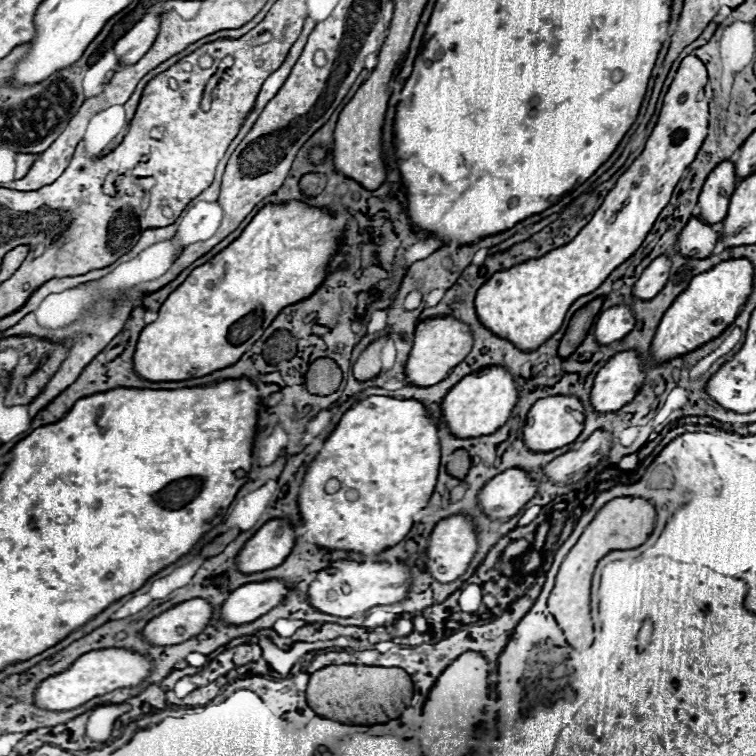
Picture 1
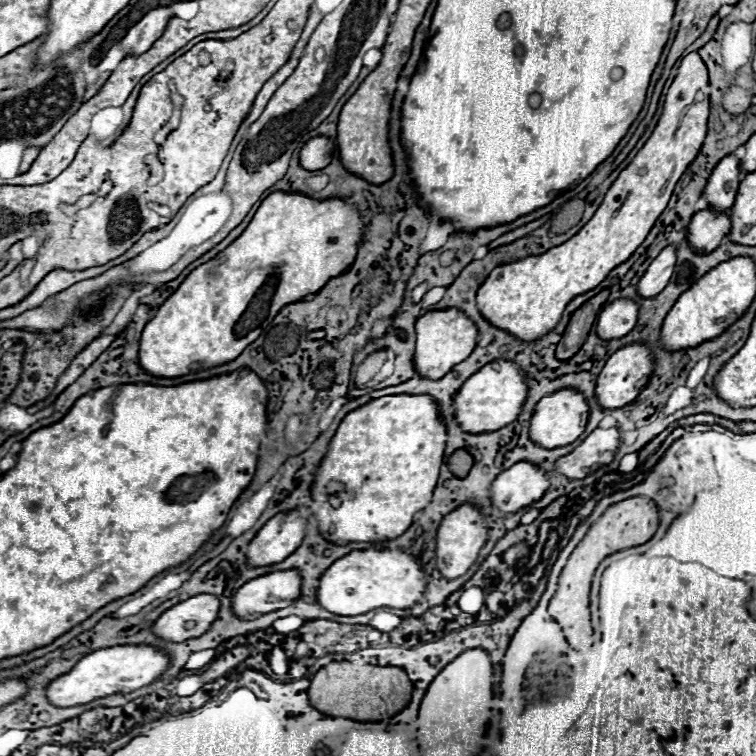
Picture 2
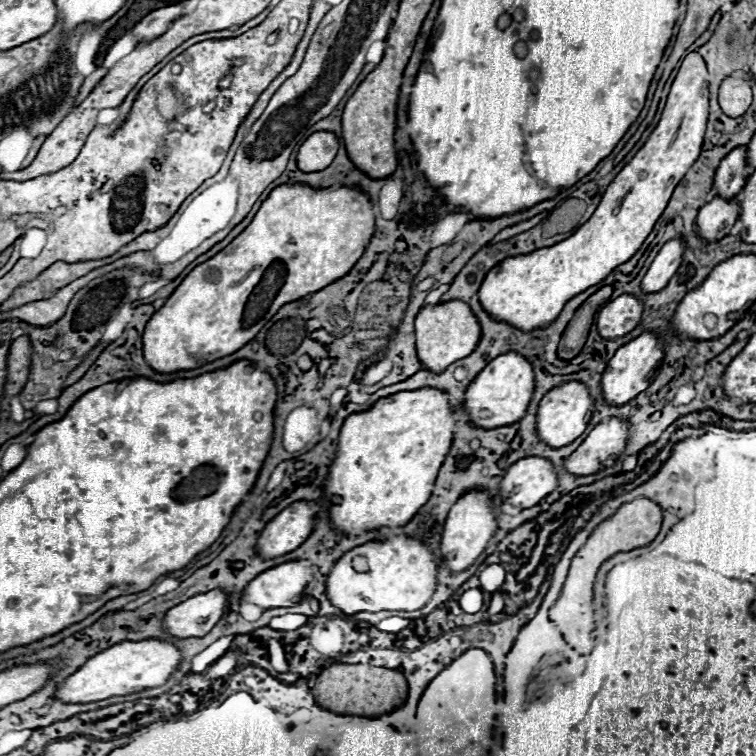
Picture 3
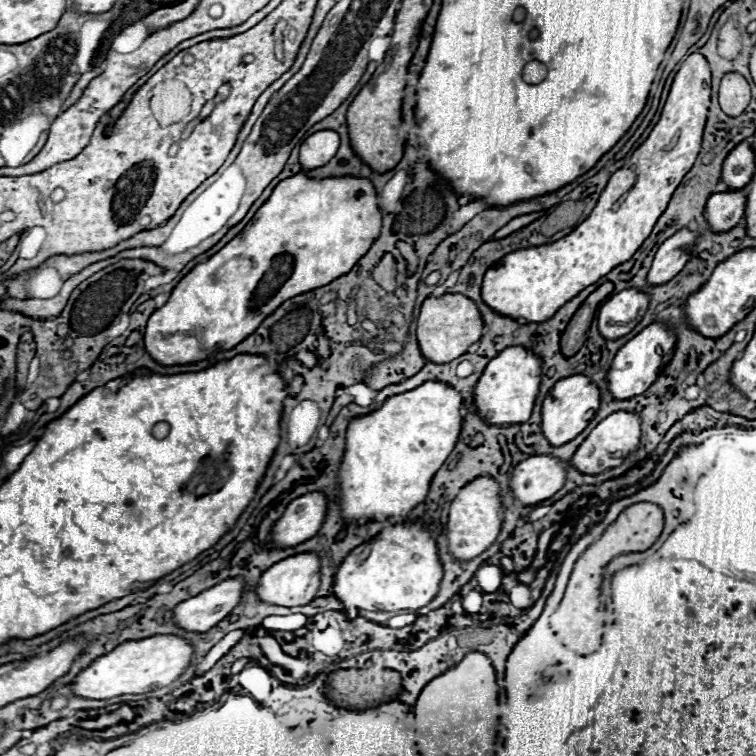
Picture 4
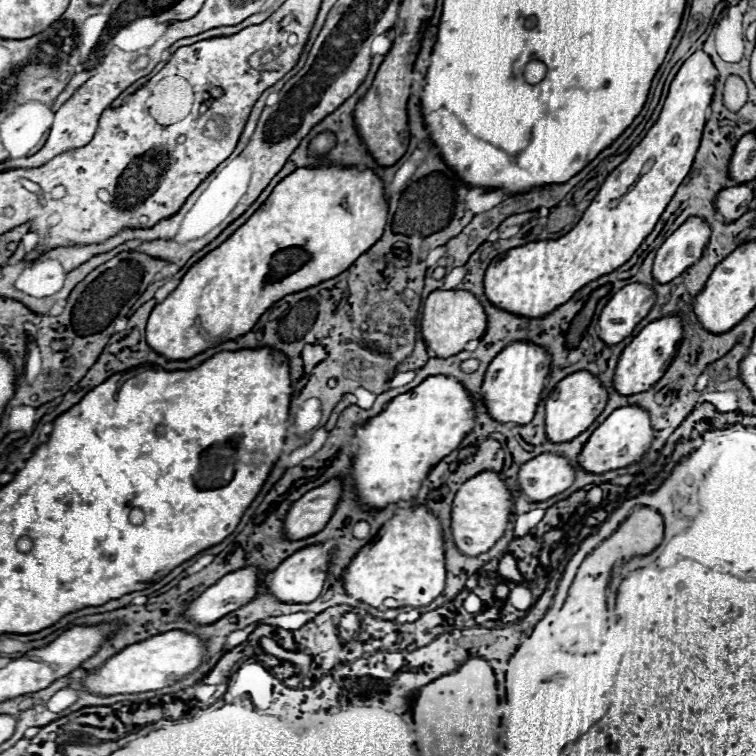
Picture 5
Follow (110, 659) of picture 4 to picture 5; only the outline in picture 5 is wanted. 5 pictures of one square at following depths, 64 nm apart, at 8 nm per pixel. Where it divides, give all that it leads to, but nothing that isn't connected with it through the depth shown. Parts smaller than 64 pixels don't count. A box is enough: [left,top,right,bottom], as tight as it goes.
[86,630,206,696]

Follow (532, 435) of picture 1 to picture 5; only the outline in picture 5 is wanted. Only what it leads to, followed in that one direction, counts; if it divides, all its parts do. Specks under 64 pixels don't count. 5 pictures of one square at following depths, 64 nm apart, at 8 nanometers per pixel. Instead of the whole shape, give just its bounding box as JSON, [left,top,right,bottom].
[546,372,608,442]

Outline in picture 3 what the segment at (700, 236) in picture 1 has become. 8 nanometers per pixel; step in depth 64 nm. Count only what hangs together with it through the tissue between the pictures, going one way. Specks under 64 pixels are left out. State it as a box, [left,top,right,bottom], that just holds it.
[698,196,740,242]

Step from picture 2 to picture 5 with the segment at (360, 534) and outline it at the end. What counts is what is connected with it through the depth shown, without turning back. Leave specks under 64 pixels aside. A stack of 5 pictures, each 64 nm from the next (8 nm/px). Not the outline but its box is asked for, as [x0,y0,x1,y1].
[352,376,474,506]

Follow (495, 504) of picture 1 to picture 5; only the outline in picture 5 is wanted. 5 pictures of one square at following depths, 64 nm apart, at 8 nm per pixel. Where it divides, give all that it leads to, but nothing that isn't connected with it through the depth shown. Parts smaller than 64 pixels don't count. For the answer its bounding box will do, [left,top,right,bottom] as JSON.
[518,452,574,502]

